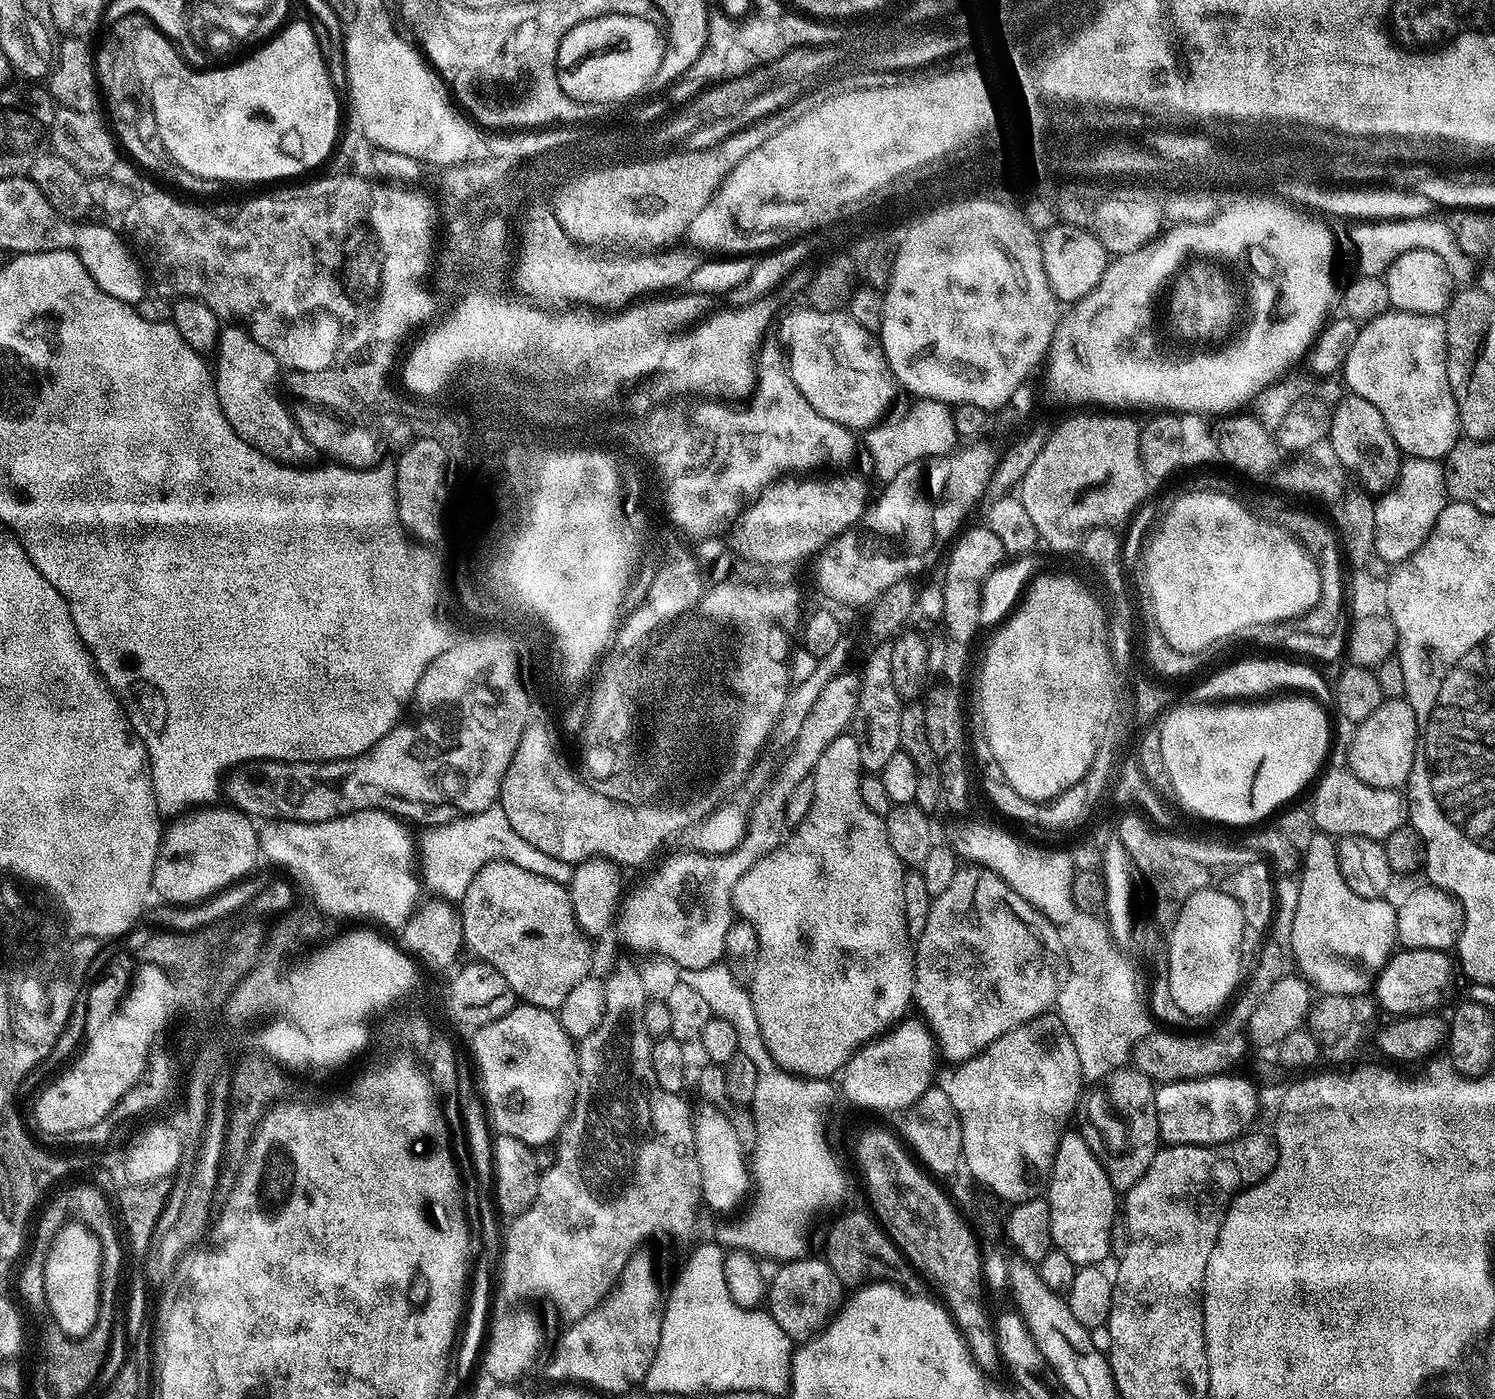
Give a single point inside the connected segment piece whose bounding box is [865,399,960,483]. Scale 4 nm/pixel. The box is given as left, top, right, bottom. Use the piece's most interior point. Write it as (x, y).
(928, 430)

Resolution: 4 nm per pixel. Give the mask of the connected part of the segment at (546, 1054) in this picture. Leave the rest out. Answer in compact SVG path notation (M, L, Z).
M520 1002L502 1018L484 1024L471 1035L471 1059L493 1129L530 1146L551 1145L576 1104L576 1083L580 1077L577 1045L562 1030L559 1015L551 1008Z

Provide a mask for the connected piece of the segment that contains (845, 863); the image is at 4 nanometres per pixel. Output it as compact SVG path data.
M845 734L834 738L826 750L822 750L822 758L818 758L816 769L811 774L814 782L814 802L810 802L810 810L802 822L795 825L785 835L782 843L773 852L766 854L738 882L732 891L732 906L735 915L745 920L758 934L760 950L756 954L750 983L750 995L754 1014L758 1014L758 1026L762 1030L762 1038L766 1042L768 1052L776 1059L776 1063L794 1076L801 1076L810 1080L823 1080L832 1078L843 1069L854 1053L866 1044L878 1040L886 1032L896 1027L901 1020L909 1015L913 1007L912 983L916 977L916 953L914 951L914 938L906 930L904 917L904 903L902 902L902 878L906 868L900 863L898 854L890 850L890 842L886 838L884 817L874 814L866 802L862 802L860 793L860 746L861 741L855 740L852 734Z

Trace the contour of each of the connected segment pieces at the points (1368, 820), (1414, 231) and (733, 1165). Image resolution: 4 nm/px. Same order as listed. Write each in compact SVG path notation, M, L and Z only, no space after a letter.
M1341 768L1333 772L1325 771L1315 785L1317 788L1312 796L1310 811L1319 831L1327 832L1333 838L1361 836L1383 842L1390 834L1394 834L1394 830L1405 827L1409 819L1408 805L1397 789L1375 788L1362 782L1351 770Z
M1425 214L1422 216L1406 217L1404 219L1377 219L1369 223L1369 228L1363 228L1363 223L1353 223L1348 232L1348 238L1352 242L1352 248L1356 251L1356 264L1359 275L1379 276L1387 273L1388 267L1402 254L1410 250L1430 250L1430 254L1438 254L1442 262L1446 262L1446 270L1452 275L1452 283L1456 286L1468 286L1477 279L1478 268L1473 257L1468 256L1458 246L1453 225L1436 216Z
M700 1102L692 1112L692 1129L703 1203L709 1204L716 1212L732 1212L739 1206L740 1199L744 1195L745 1199L750 1192L750 1164L734 1134L734 1128L715 1106Z

